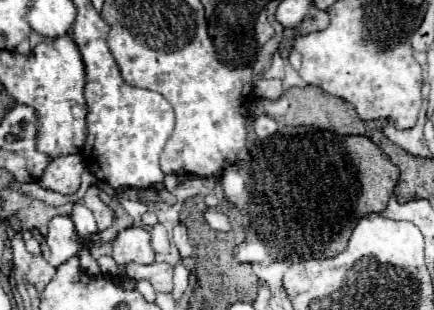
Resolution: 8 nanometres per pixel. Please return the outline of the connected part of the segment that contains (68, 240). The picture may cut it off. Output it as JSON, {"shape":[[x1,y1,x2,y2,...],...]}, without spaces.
{"shape":[[64,215,54,217,48,225,46,241,40,247,42,247,42,257,54,267,74,257,78,253,78,235,74,231,72,219]]}

